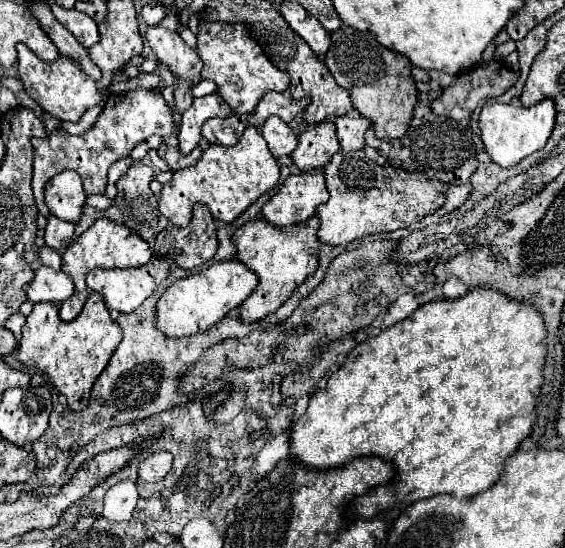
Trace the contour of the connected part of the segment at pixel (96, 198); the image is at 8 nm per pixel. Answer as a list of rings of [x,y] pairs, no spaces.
[[[88,195],[86,204],[99,210],[106,210],[115,204],[115,201],[107,198],[105,195]]]

